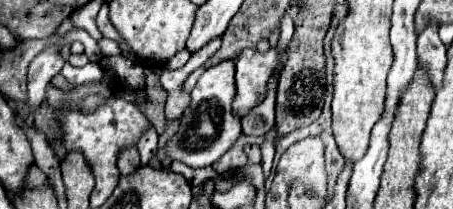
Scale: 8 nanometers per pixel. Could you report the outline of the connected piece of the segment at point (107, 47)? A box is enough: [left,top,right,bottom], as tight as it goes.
[98,38,121,57]

